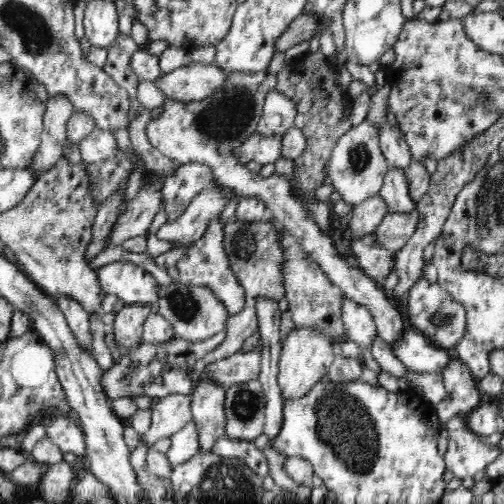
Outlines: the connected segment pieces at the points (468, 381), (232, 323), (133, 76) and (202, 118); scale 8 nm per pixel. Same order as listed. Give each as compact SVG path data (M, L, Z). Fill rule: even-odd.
M450 359L442 374L447 397L435 405L441 423L447 423L455 414L466 417L474 407L483 402L483 394L477 387L477 381L468 366L460 359Z
M245 299L245 308L236 315L230 315L225 325L226 338L224 342L208 352L202 360L209 365L212 362L222 360L232 354L242 350L243 342L254 334L259 333L257 313L254 299Z
M119 33L112 43L106 47L107 60L103 69L121 87L124 87L132 97L136 96L139 75L132 70L131 56L140 50L130 34Z
M265 68L258 71L227 72L224 86L199 101L174 101L165 97L162 113L158 118L149 121L145 128L148 140L164 156L182 165L199 162L208 166L213 173L212 186L229 188L234 194L238 194L238 197L260 198L269 215L281 220L281 224L303 244L316 263L323 267L327 277L340 287L343 298L367 308L373 317L372 325L377 328L377 336L391 348L408 325L404 312L398 311L395 301L392 301L391 296L375 281L360 273L360 269L350 267L348 262L339 256L332 238L318 227L314 219L310 222L309 218L305 218L305 210L293 199L286 178L276 174L262 178L260 174L250 172L246 164L240 164L235 156L235 148L257 131L266 96L275 88L276 75Z

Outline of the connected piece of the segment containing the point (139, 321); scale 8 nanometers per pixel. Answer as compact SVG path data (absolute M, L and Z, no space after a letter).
M132 304L126 305L114 318L114 343L132 349L141 343L142 330L148 314L152 311L150 304Z

